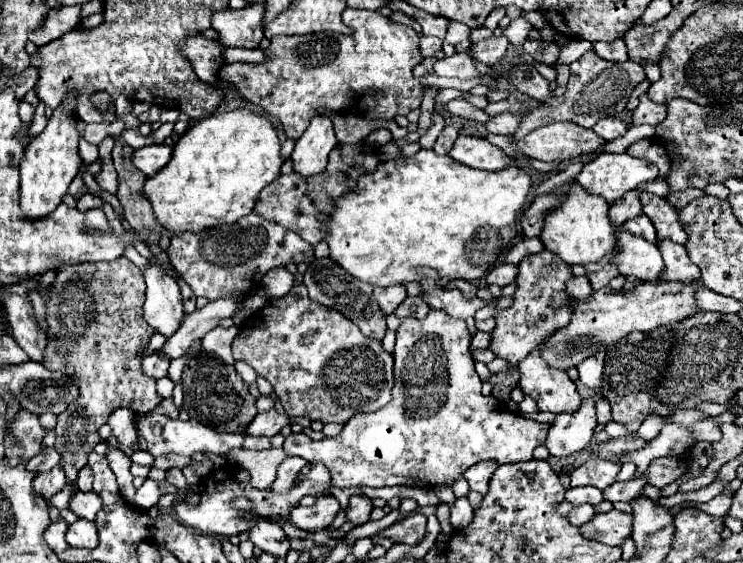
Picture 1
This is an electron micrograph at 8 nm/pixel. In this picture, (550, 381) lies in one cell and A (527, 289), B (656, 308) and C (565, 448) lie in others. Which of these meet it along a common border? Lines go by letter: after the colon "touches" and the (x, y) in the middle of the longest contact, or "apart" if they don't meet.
A: touches (529, 352)
B: touches (547, 362)
C: touches (571, 411)

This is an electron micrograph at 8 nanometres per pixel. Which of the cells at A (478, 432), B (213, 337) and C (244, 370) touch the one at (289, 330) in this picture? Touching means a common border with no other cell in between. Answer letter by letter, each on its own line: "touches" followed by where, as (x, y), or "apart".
A: touches (386, 403)
B: touches (232, 343)
C: touches (248, 364)

